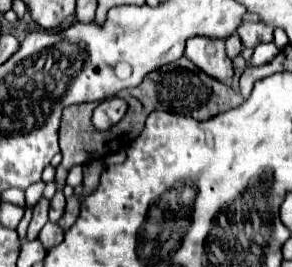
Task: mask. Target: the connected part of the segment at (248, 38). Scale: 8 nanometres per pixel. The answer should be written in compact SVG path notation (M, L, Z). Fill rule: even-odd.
M247 19L237 29L241 41L245 47L257 47L259 43L271 43L273 41L273 27L267 23L261 23L257 19Z

